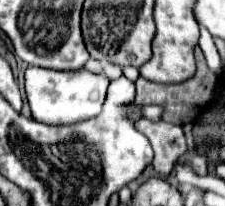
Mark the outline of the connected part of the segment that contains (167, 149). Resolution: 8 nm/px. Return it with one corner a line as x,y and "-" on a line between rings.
141,119
135,125
135,129
141,131
143,135
147,135
147,139
151,141
151,147
155,151
153,169
163,179
169,179
173,163
187,151
183,129
179,125
171,125
165,121
151,123
149,119

